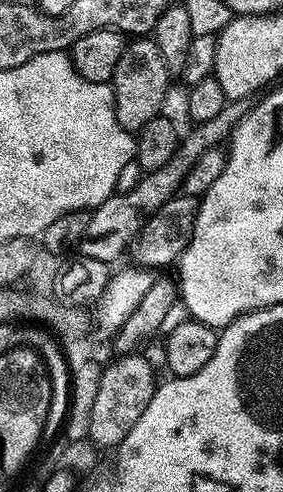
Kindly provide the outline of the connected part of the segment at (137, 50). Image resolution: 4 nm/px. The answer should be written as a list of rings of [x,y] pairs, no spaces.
[[[135,39],[124,48],[115,68],[113,88],[117,123],[121,123],[126,133],[138,134],[139,130],[145,127],[145,123],[164,112],[163,100],[167,97],[167,80],[167,64],[165,59],[161,59],[161,51],[153,39]]]

